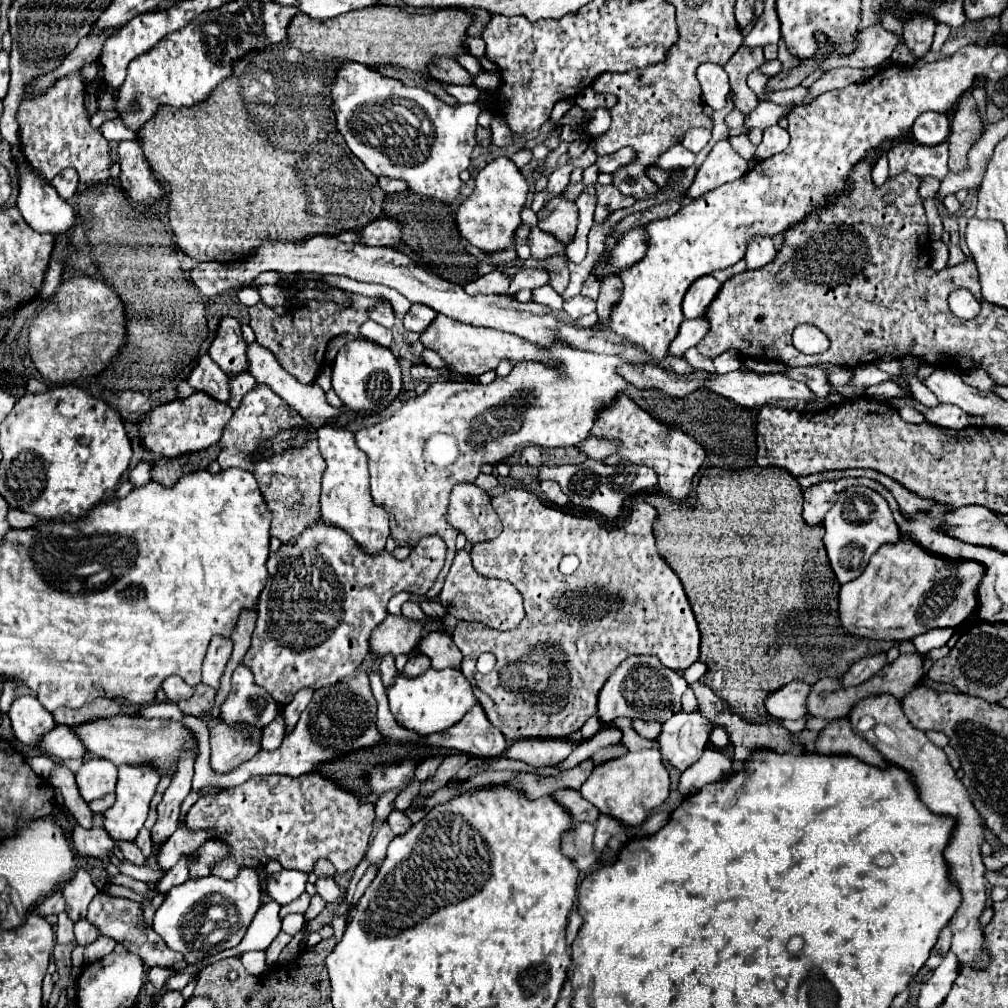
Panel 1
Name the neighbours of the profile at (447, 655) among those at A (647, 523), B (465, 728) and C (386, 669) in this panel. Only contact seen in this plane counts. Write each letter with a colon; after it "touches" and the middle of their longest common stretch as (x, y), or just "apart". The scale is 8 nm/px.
A: touches (459, 650)
B: apart
C: apart

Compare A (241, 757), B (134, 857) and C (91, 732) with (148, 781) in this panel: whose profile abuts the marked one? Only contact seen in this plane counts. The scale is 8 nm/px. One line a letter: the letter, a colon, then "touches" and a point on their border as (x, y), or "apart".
A: apart
B: touches (125, 840)
C: touches (142, 766)

